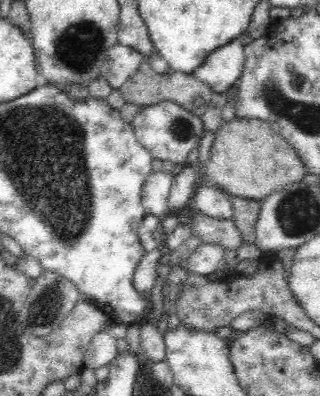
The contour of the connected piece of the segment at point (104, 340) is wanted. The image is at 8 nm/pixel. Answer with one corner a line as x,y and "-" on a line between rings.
108,320
106,326
93,336
90,346
83,360
83,369
96,370
100,366
110,364
118,355
117,339
110,333
110,326
114,322

